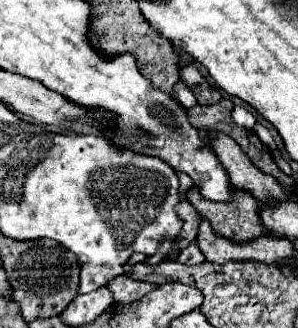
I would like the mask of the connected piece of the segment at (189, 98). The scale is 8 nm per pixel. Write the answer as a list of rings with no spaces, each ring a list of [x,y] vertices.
[[[179,79],[179,83],[175,85],[175,89],[173,89],[173,93],[175,93],[175,99],[183,105],[183,107],[193,107],[195,103],[197,103],[197,99],[195,99],[195,95],[193,95],[193,91],[185,85],[185,83],[181,83],[181,79]]]

